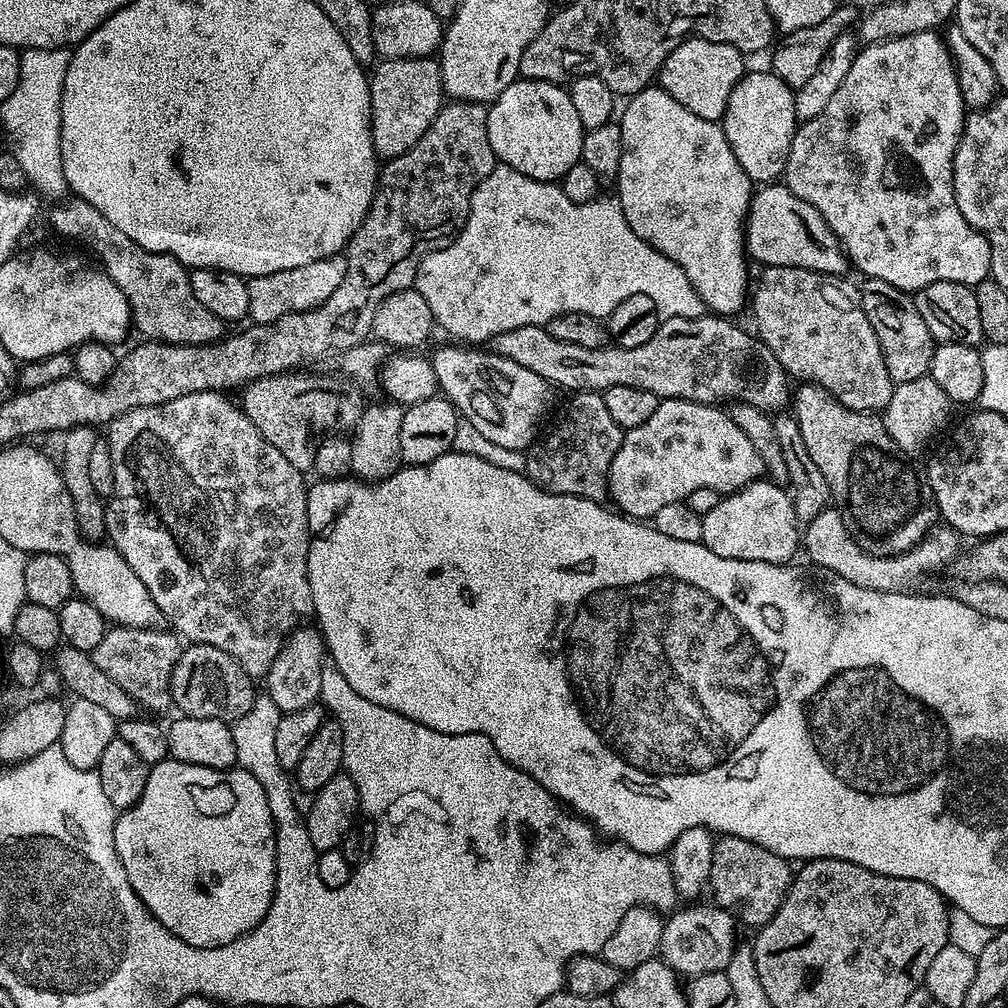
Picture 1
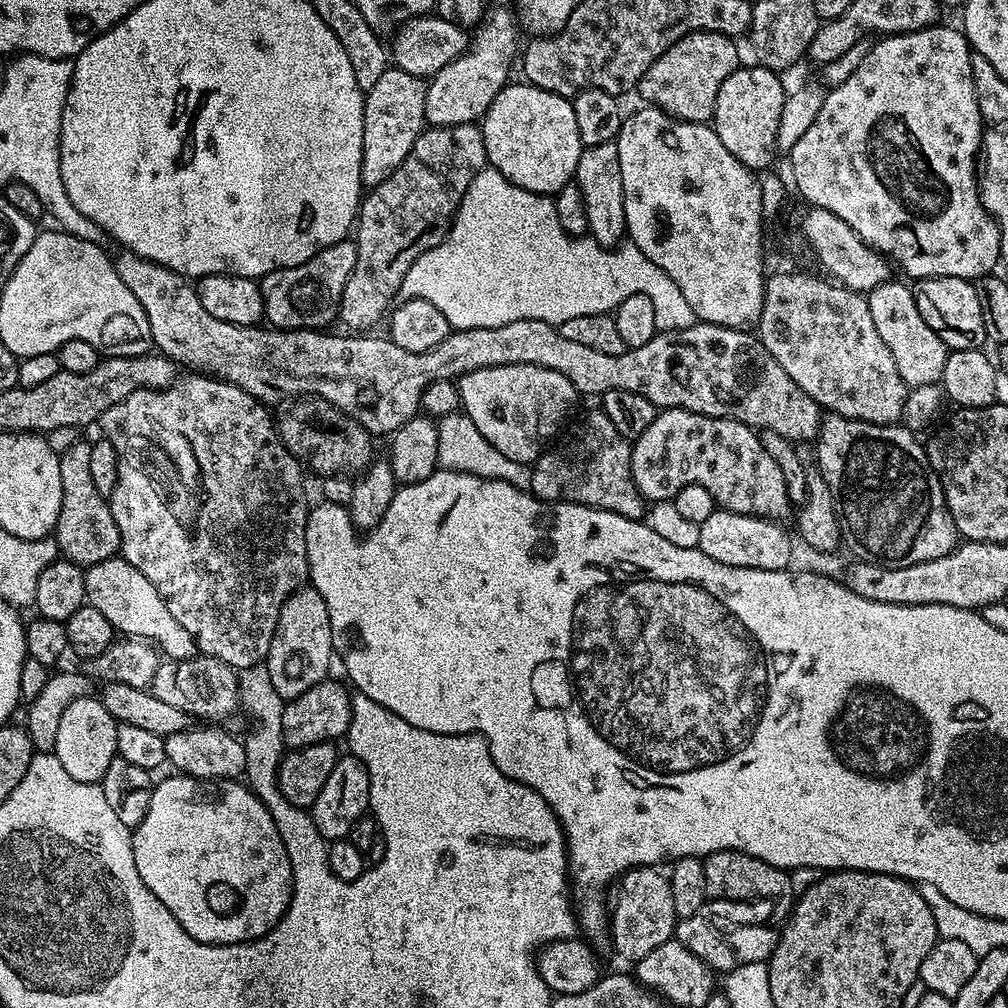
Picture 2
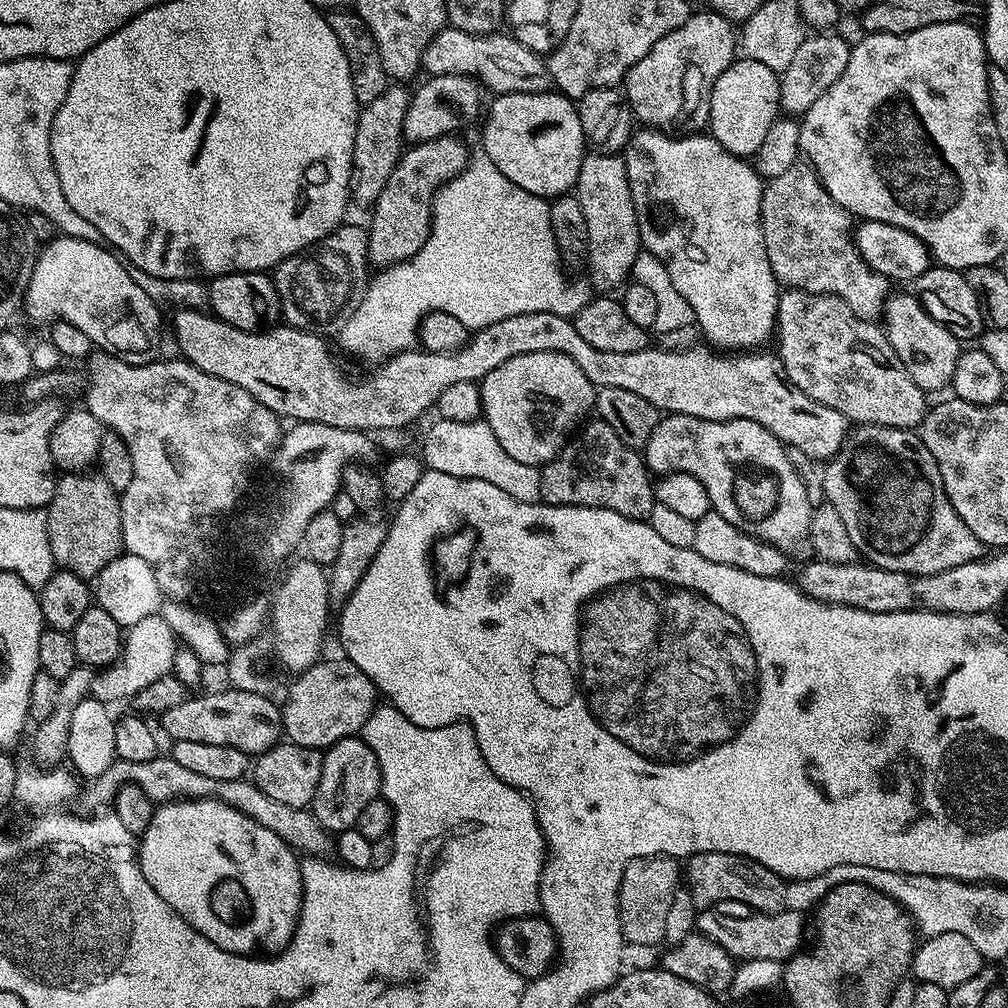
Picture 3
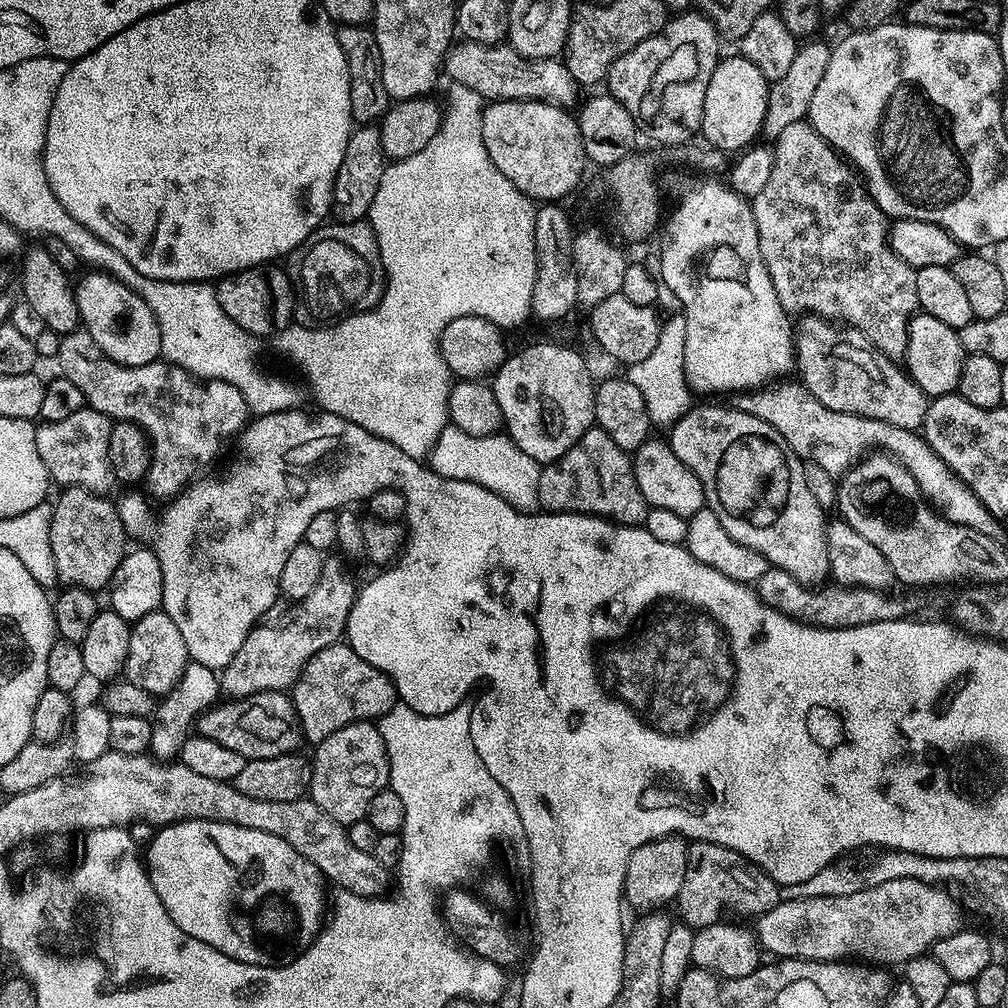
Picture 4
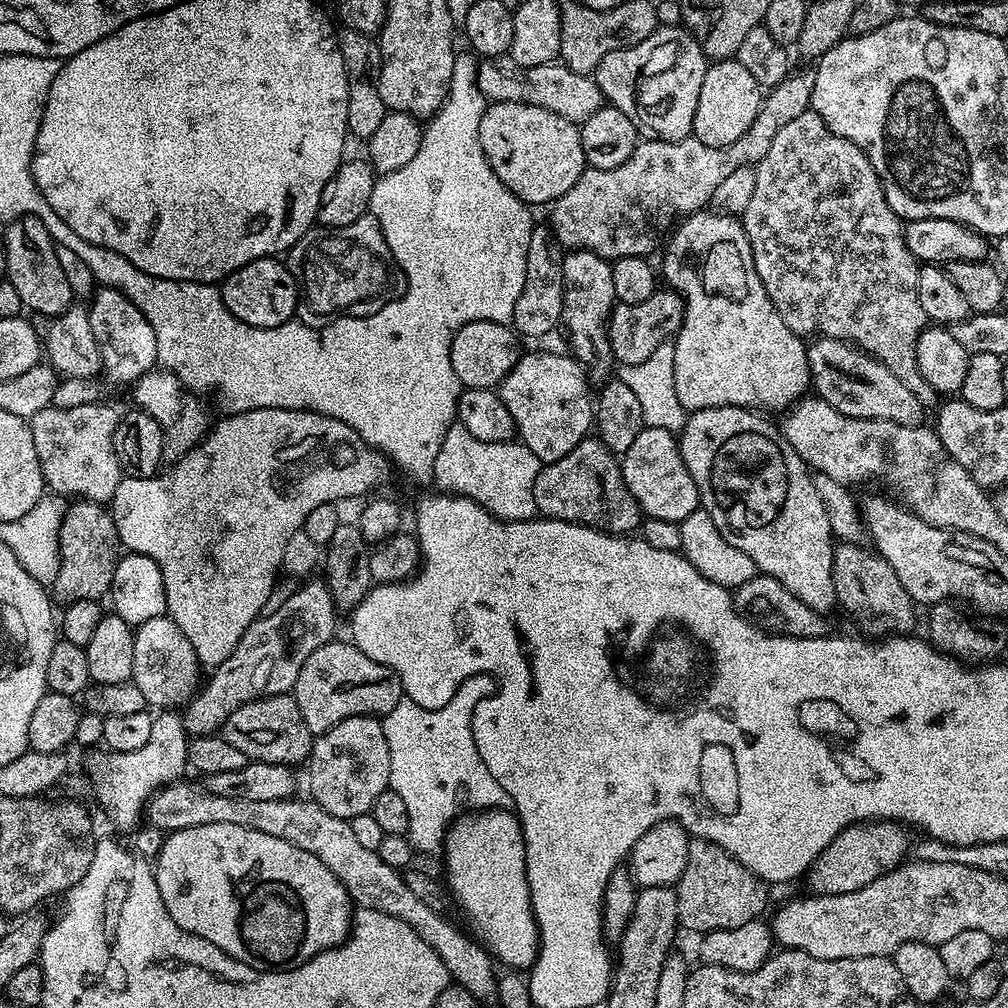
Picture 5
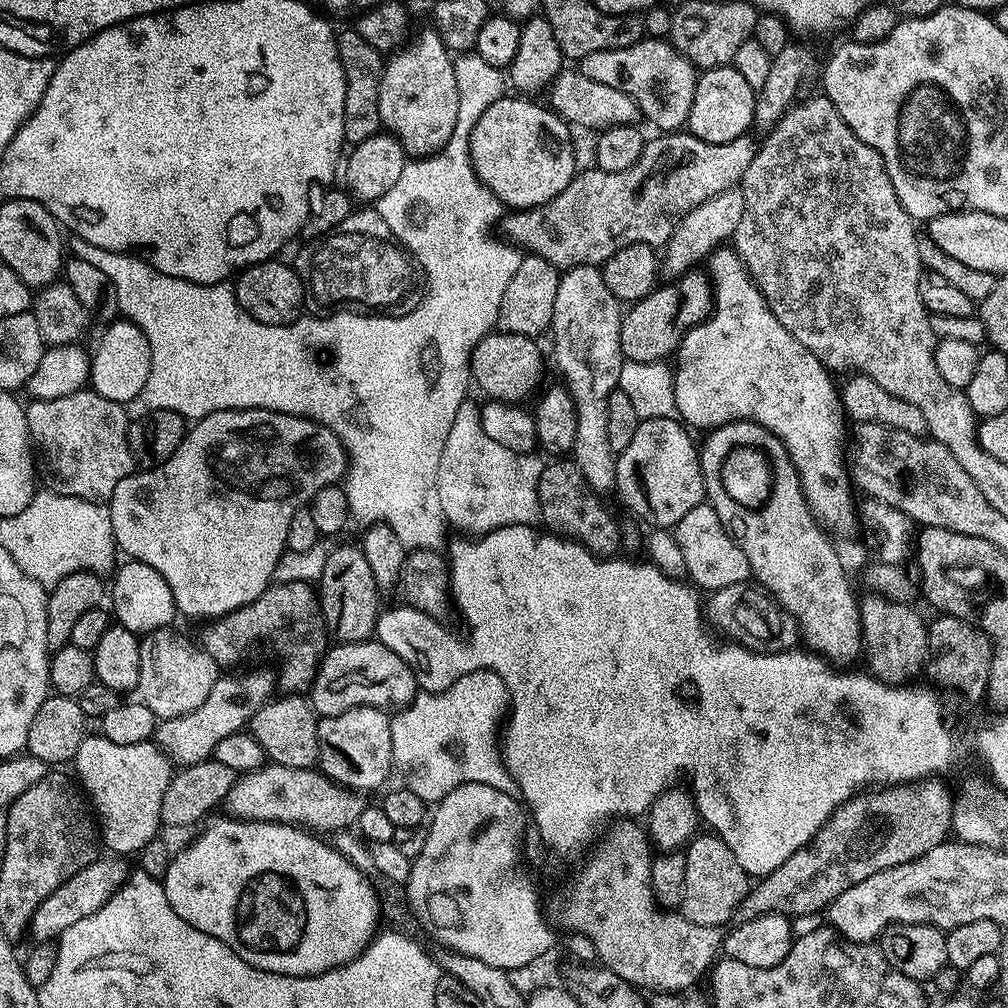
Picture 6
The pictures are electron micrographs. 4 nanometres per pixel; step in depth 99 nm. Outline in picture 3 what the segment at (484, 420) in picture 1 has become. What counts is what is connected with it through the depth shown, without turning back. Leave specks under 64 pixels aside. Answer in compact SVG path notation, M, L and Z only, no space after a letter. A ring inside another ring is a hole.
M554 351L516 355L480 382L482 416L510 458L543 467L595 407L597 389L572 358Z

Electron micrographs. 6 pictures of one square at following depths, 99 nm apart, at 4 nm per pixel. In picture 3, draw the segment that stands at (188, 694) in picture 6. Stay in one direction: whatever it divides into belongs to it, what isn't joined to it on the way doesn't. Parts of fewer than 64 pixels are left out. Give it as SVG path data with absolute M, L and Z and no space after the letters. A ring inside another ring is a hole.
M161 613L142 618L127 629L122 655L118 663L106 669L99 669L92 677L89 695L106 705L136 696L141 690L158 682L160 678L171 675L178 651L178 638L170 630L169 623Z

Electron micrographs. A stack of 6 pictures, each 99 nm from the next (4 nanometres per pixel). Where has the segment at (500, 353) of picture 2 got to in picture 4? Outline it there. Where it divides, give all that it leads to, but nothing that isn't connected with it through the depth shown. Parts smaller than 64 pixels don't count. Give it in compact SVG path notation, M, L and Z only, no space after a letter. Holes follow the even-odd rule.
M776 382L771 386L761 386L739 393L735 397L736 401L734 401L736 411L745 412L754 418L762 418L762 422L774 426L774 430L778 430L780 439L792 448L792 451L800 457L801 461L822 466L822 470L826 470L834 478L843 476L869 450L885 450L902 461L906 468L914 474L914 478L929 503L952 524L961 524L978 534L986 534L993 538L999 537L1001 521L993 516L992 512L986 510L980 499L966 485L961 483L946 466L946 462L942 462L942 458L938 458L938 454L934 454L934 450L924 441L923 435L919 431L902 426L890 426L890 422L878 422L874 418L862 418L854 414L830 410L826 406L822 406L822 402L818 402L818 398L814 398L814 394L805 390L803 384L799 382L793 382L793 384L780 383L784 382Z

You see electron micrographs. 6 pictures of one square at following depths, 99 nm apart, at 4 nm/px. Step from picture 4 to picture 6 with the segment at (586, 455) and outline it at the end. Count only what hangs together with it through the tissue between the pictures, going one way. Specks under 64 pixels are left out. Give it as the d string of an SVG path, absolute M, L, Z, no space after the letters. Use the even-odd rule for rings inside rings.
M556 458L545 463L538 478L538 498L540 499L540 520L547 531L574 540L598 558L612 558L622 548L622 524L603 504L601 493L593 490L586 482L582 470L578 470L575 460Z

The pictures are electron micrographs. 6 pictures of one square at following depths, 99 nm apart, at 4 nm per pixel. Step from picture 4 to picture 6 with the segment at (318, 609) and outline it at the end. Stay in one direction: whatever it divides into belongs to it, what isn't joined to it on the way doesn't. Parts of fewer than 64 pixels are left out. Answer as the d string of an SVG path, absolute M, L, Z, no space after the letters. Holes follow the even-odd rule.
M252 668L249 672L240 671L220 674L214 686L211 687L206 702L192 713L182 714L181 717L171 717L169 720L161 719L157 723L154 733L155 743L163 748L173 765L187 766L209 759L214 746L218 746L222 738L235 732L245 731L254 713L273 699L274 689L278 684L278 676L273 669L272 672L268 668Z

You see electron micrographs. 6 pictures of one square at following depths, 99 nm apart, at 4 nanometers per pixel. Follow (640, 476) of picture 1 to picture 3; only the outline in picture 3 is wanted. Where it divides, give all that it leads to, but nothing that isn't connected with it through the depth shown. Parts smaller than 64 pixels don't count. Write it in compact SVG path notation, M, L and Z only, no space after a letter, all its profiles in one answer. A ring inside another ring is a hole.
M668 414L661 419L660 425L654 430L654 434L650 434L650 442L642 449L642 455L644 463L648 465L649 469L656 470L656 467L660 464L661 469L659 471L661 473L667 474L671 471L685 472L694 478L698 478L698 482L702 482L702 486L710 498L712 511L717 512L722 518L726 518L726 522L730 522L730 526L734 526L740 532L744 532L756 540L763 540L765 544L774 546L785 558L809 555L810 545L808 539L810 538L810 518L814 511L814 505L810 502L810 498L806 498L806 486L790 462L788 448L781 444L778 437L770 434L770 430L758 426L758 422L750 422L749 420L699 420L693 416L673 416Z

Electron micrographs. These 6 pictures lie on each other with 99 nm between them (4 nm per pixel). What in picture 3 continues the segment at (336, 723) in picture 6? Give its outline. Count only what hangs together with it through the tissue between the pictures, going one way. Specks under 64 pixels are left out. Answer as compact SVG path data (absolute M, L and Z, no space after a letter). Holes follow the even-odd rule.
M362 738L339 740L323 753L323 758L322 778L316 796L312 799L310 811L317 822L328 829L329 833L339 834L345 832L347 828L356 828L362 810L366 810L366 806L370 806L370 802L381 795L380 763L378 758L374 758L374 750L370 750L370 746Z

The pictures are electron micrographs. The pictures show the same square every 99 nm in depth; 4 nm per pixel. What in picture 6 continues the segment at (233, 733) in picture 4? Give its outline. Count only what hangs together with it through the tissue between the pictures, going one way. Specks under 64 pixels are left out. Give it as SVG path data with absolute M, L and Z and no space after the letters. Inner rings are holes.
M284 694L279 698L269 700L252 716L250 731L253 738L258 746L262 746L265 757L271 763L291 768L315 769L320 758L318 717L315 710L303 695Z

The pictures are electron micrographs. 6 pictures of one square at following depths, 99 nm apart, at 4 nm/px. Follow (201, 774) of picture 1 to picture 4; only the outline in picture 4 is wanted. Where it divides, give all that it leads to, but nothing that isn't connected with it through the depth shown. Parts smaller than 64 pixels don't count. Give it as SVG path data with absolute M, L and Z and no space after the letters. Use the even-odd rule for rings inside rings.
M183 820L177 824L163 825L155 833L151 841L146 844L146 871L158 898L162 898L162 906L174 918L174 922L190 938L198 938L198 942L206 942L206 946L214 946L222 954L234 958L238 962L256 964L259 967L271 968L287 964L293 957L297 957L307 946L312 943L322 927L325 919L324 912L324 884L325 877L321 876L316 867L309 862L294 846L282 842L282 838L274 838L274 834L266 834L266 830L250 830L246 826L234 826L217 820Z

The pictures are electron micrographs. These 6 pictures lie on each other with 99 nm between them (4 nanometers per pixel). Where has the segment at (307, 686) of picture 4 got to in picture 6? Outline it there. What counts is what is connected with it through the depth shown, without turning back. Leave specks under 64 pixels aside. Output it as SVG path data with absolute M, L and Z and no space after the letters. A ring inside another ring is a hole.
M371 638L352 644L333 643L324 653L310 689L310 703L317 717L342 714L351 708L407 708L418 695L416 673L388 645Z

